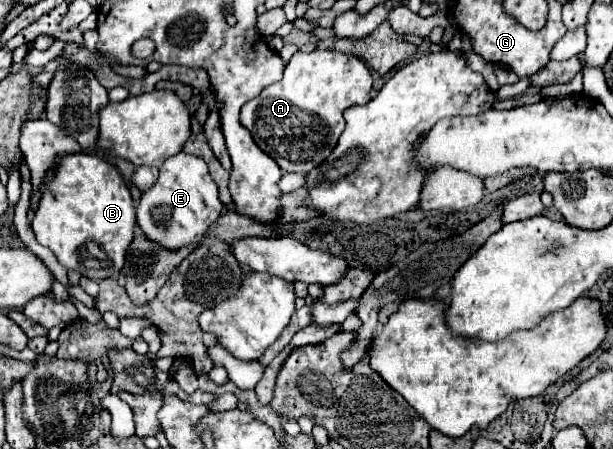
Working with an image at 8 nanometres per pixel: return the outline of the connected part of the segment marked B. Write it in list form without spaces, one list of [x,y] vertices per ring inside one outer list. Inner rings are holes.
[[[73,153],[61,159],[55,179],[51,181],[51,185],[43,189],[43,199],[39,203],[39,209],[35,211],[31,227],[33,227],[37,241],[49,247],[55,253],[57,261],[67,271],[79,271],[83,277],[93,279],[93,281],[117,279],[125,265],[127,247],[133,241],[135,207],[133,207],[131,193],[121,173],[115,169],[115,165],[103,161],[103,157],[97,157],[97,155]]]

